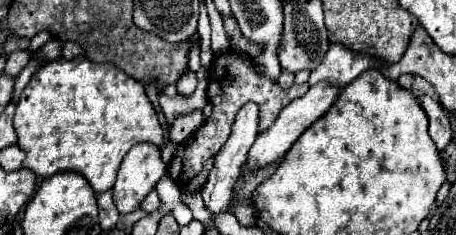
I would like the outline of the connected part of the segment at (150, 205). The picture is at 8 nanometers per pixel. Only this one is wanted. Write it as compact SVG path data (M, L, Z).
M153 189L145 199L143 199L143 203L141 203L141 209L145 209L145 211L157 211L161 207L161 199L159 199L159 193Z

